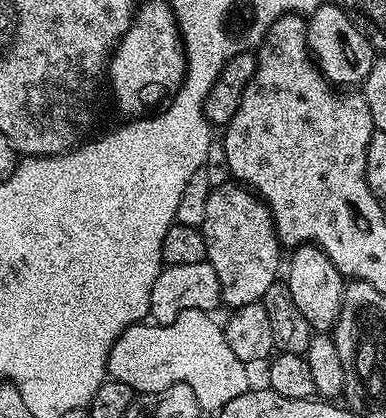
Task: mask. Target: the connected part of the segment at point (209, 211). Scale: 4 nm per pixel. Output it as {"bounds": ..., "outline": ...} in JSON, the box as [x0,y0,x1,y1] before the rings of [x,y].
{"bounds":[202,181,282,309],"outline":[[[229,181],[220,187],[211,188],[209,199],[206,201],[205,221],[202,226],[204,240],[206,241],[206,262],[218,273],[218,285],[222,296],[223,306],[235,309],[242,305],[250,305],[263,300],[266,289],[278,282],[279,273],[282,271],[280,251],[282,244],[276,236],[276,226],[272,220],[272,210],[260,198],[257,192],[235,181]]]}

